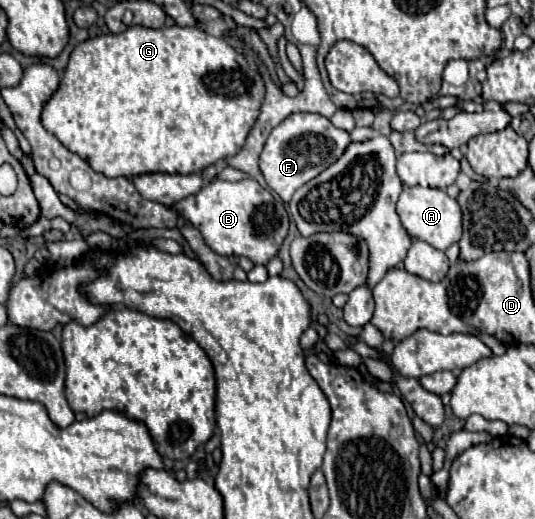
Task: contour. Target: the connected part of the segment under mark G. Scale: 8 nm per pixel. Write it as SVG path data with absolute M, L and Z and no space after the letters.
M142 25L128 27L124 33L108 33L94 39L86 39L84 43L78 43L74 51L70 53L70 61L64 69L60 87L54 91L54 95L46 101L42 109L42 125L46 131L50 131L68 151L80 155L96 173L112 177L136 177L146 173L198 173L206 169L208 165L214 165L220 159L226 159L234 155L246 141L246 135L250 133L250 127L254 125L260 103L264 99L264 83L260 73L252 73L246 59L236 53L226 39L212 37L202 29L196 27L162 27L162 29L146 29Z

